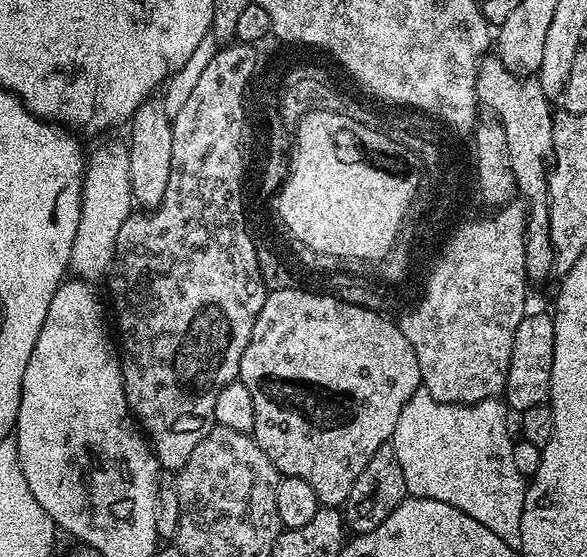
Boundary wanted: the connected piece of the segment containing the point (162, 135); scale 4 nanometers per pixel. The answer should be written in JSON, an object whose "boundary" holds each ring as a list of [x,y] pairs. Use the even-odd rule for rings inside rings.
{"boundary":[[[162,98],[146,99],[135,110],[129,120],[131,127],[131,141],[129,140],[129,172],[132,182],[131,198],[140,208],[154,209],[165,197],[165,189],[169,185],[169,165],[173,165],[173,129],[172,116],[165,113]]]}

